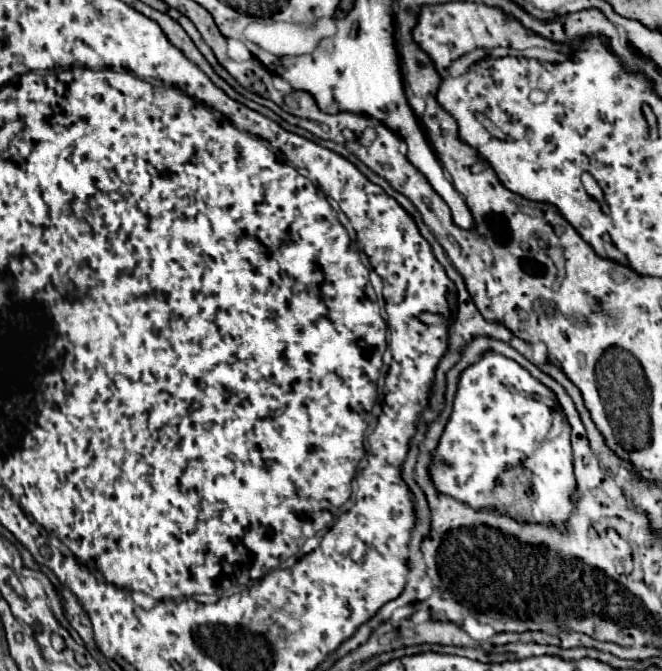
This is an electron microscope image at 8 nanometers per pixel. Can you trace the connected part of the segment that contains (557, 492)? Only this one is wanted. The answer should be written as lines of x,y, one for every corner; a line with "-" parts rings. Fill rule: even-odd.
485,352
477,364
469,366
461,374
459,390
453,404
455,404
453,414
445,426
445,432
433,454
433,464
431,464
431,476
437,490
473,508
481,508
481,506
491,506
493,488
499,482
499,490
495,490
495,506
491,508
497,508
499,512
509,514
519,522
537,520
537,522
551,522
553,526
563,526
573,510
571,494
575,492
575,476
573,476
571,442
569,442
571,428
567,426
567,420
563,418
553,392
545,388
541,382
537,382
517,362
495,352

